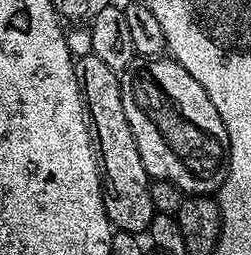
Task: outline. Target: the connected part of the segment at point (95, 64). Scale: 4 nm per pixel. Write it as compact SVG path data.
M93 53L75 59L75 75L79 81L79 91L83 93L83 104L93 135L95 159L99 161L99 180L103 183L105 212L116 231L136 236L142 235L142 230L143 233L150 231L151 221L157 213L151 199L153 180L145 172L145 164L141 164L141 152L137 152L137 140L133 136L133 128L129 128L129 120L125 120L125 104L121 104L120 75Z

